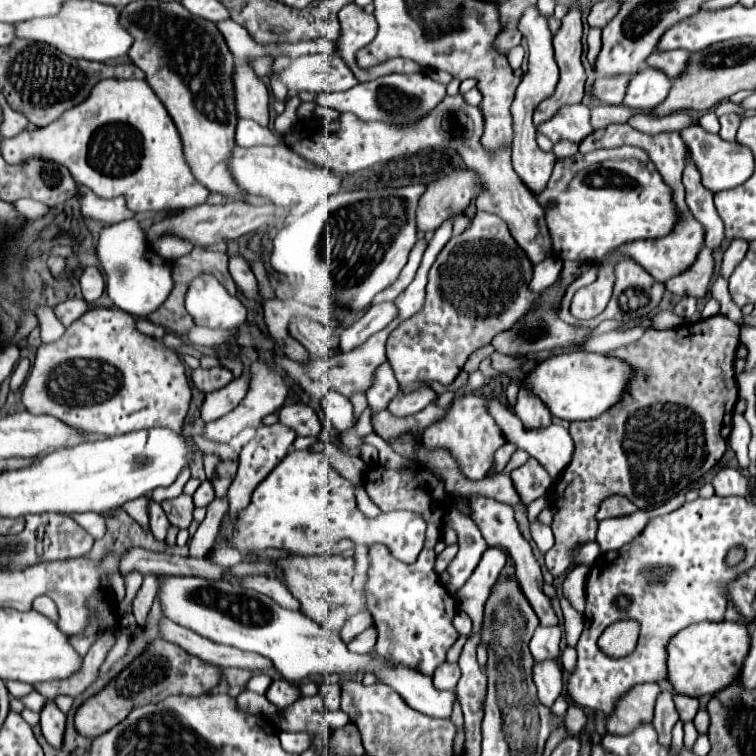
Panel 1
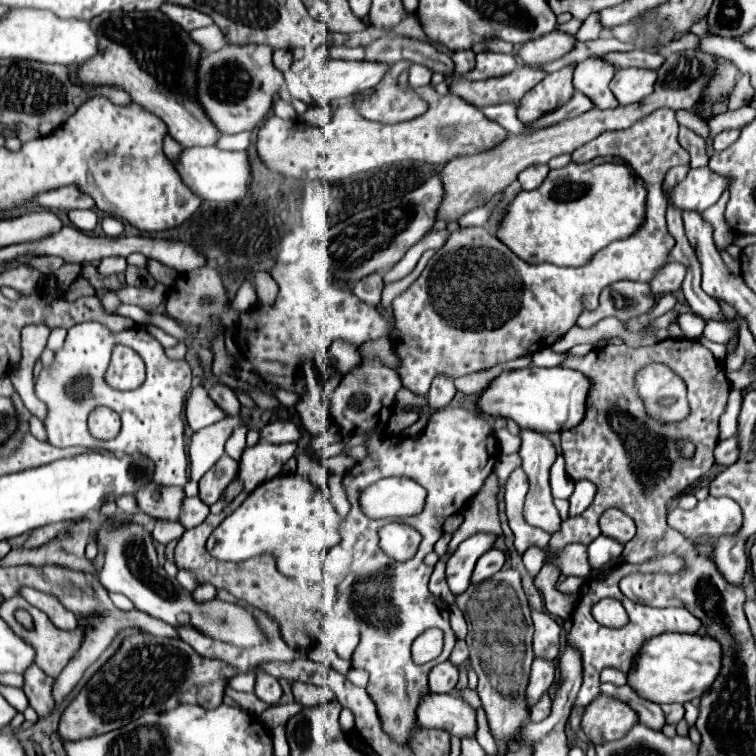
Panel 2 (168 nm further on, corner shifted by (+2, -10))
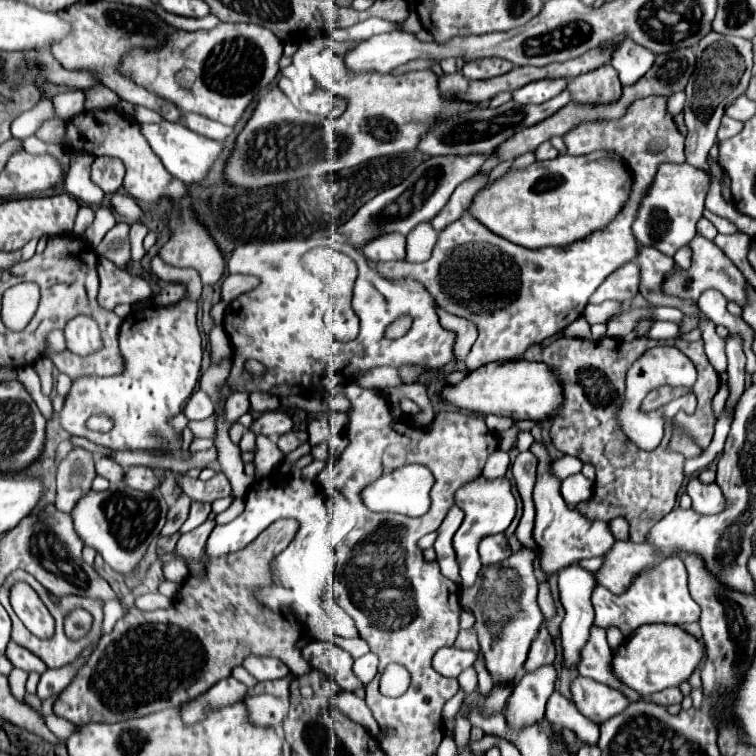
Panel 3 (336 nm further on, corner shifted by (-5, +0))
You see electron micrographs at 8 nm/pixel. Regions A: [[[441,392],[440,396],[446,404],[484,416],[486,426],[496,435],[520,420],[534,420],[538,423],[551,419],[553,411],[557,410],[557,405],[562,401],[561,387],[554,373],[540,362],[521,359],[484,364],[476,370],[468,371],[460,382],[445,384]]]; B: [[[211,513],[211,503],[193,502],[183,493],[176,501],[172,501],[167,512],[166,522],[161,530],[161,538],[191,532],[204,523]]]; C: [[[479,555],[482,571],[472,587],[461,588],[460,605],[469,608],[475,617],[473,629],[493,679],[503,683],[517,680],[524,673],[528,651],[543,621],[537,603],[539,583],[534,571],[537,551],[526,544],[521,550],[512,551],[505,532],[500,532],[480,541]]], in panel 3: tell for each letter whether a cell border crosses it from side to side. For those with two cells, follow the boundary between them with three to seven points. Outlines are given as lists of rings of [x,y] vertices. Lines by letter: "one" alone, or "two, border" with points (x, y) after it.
A: two, border (484, 416), (488, 414), (504, 415), (511, 417), (515, 421)
B: two, border (191, 501), (187, 517), (179, 527), (179, 533)
C: two, border (513, 553), (501, 561), (483, 566)

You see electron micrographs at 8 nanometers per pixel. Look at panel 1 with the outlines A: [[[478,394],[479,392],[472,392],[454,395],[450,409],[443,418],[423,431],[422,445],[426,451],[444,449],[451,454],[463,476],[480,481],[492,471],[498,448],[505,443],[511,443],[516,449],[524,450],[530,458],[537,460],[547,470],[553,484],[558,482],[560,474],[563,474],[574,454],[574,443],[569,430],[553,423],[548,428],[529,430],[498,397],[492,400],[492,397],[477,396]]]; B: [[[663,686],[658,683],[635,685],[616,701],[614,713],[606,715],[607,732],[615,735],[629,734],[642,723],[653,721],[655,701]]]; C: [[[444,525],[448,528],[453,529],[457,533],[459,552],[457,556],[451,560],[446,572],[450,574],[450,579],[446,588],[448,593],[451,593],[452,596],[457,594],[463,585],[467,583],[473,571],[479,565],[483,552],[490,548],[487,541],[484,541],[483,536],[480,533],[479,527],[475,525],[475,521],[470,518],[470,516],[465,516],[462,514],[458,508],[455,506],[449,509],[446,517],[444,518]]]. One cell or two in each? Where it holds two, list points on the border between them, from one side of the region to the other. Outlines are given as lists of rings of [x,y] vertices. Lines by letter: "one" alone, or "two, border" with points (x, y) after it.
A: two, border (487, 397), (487, 410), (498, 428), (505, 435), (506, 442)
B: one
C: one

